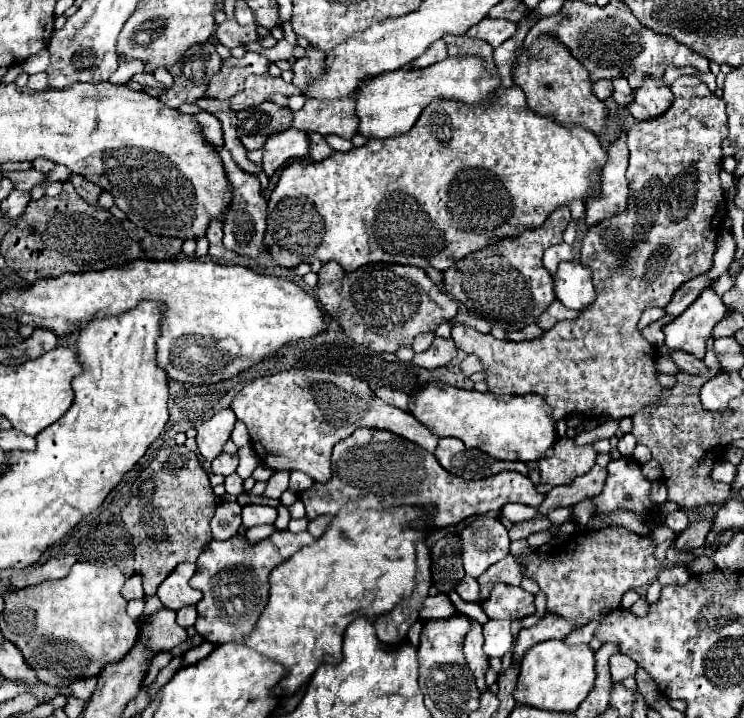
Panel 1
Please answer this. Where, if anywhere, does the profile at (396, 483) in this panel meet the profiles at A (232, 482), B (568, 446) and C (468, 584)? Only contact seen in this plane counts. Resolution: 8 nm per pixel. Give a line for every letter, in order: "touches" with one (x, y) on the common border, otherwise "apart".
A: apart
B: touches (537, 490)
C: apart

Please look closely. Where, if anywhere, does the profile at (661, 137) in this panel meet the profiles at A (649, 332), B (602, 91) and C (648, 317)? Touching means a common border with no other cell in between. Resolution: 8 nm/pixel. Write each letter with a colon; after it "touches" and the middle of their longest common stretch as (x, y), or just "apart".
A: touches (648, 341)
B: apart
C: touches (643, 312)

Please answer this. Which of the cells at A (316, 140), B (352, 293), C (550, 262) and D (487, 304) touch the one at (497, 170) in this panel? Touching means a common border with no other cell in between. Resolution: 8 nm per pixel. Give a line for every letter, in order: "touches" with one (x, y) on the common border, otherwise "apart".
A: touches (321, 160)
B: touches (373, 262)
C: apart
D: touches (505, 238)

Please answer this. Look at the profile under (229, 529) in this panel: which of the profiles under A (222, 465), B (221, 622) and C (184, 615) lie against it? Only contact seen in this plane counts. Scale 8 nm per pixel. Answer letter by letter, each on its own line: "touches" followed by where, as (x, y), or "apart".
A: apart
B: touches (224, 540)
C: apart

